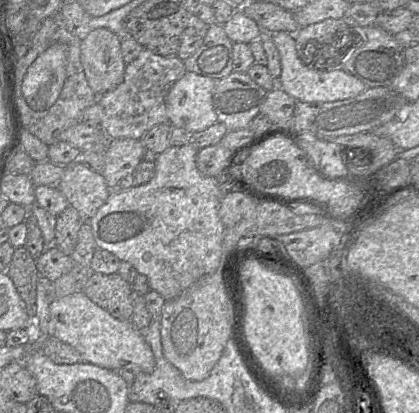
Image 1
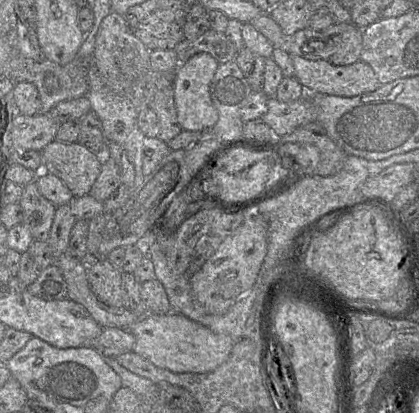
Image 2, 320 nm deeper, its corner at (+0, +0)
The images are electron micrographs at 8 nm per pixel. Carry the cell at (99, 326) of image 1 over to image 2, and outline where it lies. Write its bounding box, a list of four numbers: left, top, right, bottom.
[128,312,235,373]

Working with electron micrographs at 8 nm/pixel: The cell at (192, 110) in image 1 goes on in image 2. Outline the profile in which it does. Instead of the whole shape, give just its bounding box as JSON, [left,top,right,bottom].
[174,52,219,132]

